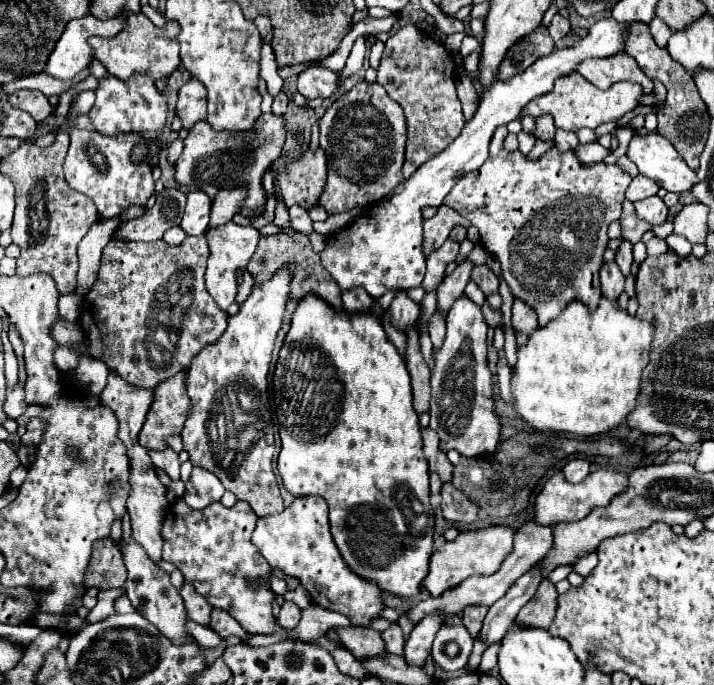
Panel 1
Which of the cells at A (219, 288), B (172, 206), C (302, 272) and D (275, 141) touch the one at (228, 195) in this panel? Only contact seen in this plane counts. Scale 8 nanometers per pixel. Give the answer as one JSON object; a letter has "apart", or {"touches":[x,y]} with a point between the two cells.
{"A":{"touches":[221,226]},"B":"apart","C":"apart","D":{"touches":[233,186]}}

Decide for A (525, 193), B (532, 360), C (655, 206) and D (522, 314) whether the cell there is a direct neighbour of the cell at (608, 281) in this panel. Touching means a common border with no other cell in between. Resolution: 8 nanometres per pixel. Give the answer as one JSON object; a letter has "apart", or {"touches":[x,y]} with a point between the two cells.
{"A":{"touches":[600,281]},"B":{"touches":[609,298]},"C":"apart","D":"apart"}

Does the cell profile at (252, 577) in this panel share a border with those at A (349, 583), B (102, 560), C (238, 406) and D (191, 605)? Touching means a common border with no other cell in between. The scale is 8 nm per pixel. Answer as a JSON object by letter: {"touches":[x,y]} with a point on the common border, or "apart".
{"A":{"touches":[257,546]},"B":"apart","C":{"touches":[249,507]},"D":{"touches":[199,593]}}

